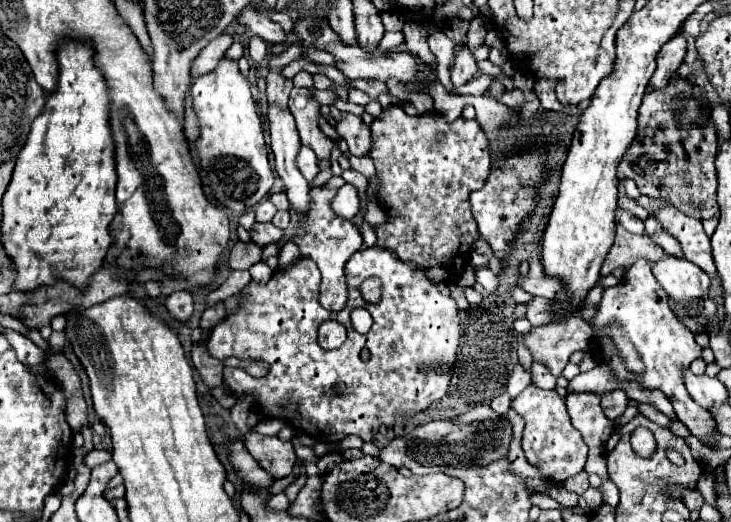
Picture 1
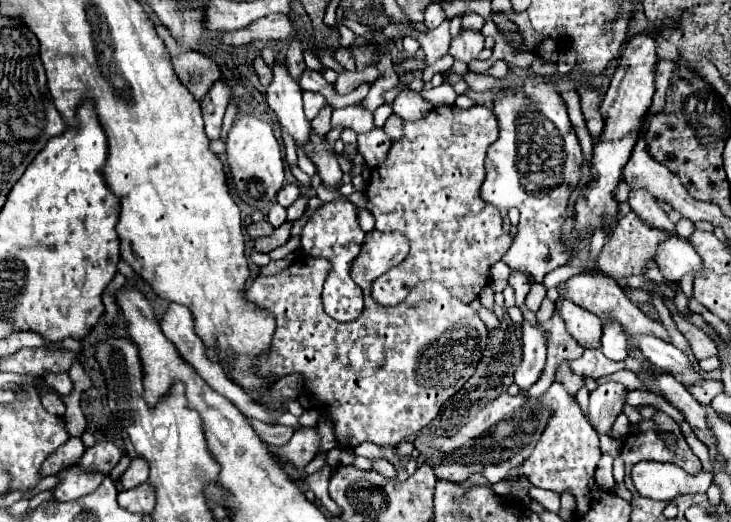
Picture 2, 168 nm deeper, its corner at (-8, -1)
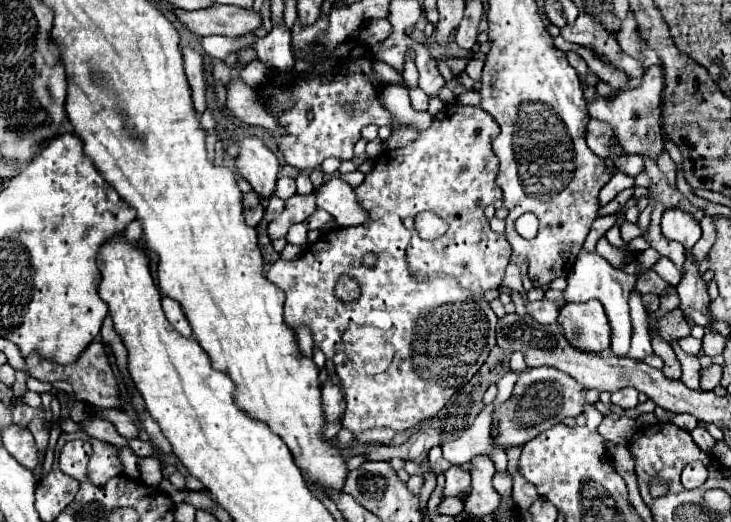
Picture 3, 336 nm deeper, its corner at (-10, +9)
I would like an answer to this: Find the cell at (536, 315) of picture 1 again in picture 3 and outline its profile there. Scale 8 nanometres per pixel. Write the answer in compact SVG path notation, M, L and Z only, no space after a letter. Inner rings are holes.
M598 300L584 304L566 304L560 310L558 324L570 346L582 352L604 352L610 348L612 328L608 316Z

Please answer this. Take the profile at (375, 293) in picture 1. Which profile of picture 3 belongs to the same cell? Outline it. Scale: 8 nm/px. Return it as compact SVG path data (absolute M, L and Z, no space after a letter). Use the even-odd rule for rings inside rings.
M446 104L416 142L400 150L384 150L374 160L372 172L354 188L358 204L370 218L394 212L412 232L408 250L410 270L422 274L450 274L468 292L480 296L490 288L500 288L512 256L508 240L502 234L494 234L484 216L484 208L502 198L502 190L496 184L498 158L492 152L492 140L498 134L498 122L480 106ZM424 210L448 222L450 228L442 238L428 242L416 234L414 216Z

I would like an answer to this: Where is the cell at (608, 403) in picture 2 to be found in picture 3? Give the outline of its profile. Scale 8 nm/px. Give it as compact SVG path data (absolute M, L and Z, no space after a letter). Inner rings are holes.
M632 386L620 388L618 392L612 394L612 404L626 410L626 408L634 408L638 404L638 390Z

